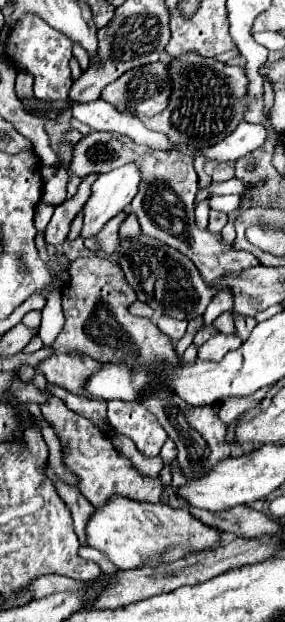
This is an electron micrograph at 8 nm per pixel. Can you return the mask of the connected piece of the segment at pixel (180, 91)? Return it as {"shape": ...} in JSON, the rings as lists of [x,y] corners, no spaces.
{"shape":[[[194,51],[172,57],[166,63],[172,93],[168,107],[142,123],[152,131],[162,131],[176,145],[190,149],[206,149],[230,135],[242,121],[252,97],[248,95],[248,77],[242,67],[220,63],[212,57],[196,55]]]}

